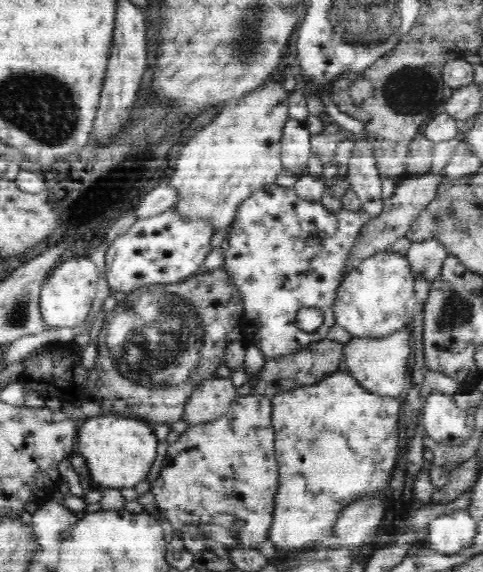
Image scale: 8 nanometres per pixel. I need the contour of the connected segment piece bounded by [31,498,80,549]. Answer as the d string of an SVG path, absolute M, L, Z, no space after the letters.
M52 501L40 505L32 516L32 524L36 528L36 534L40 537L40 545L44 548L59 549L58 542L62 538L62 532L72 528L80 518L66 506Z

